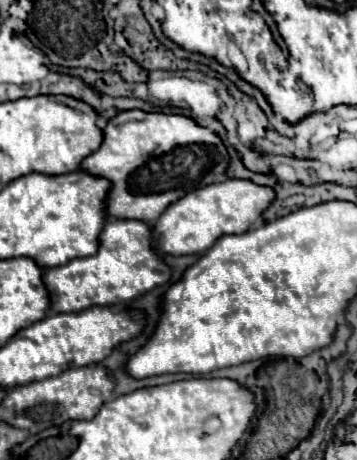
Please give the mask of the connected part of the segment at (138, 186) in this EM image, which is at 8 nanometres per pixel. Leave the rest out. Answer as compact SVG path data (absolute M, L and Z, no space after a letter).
M127 110L107 122L99 150L87 156L79 168L111 182L111 190L105 198L107 216L151 224L175 198L183 198L187 190L223 182L227 162L229 156L221 138L197 126L191 118Z

